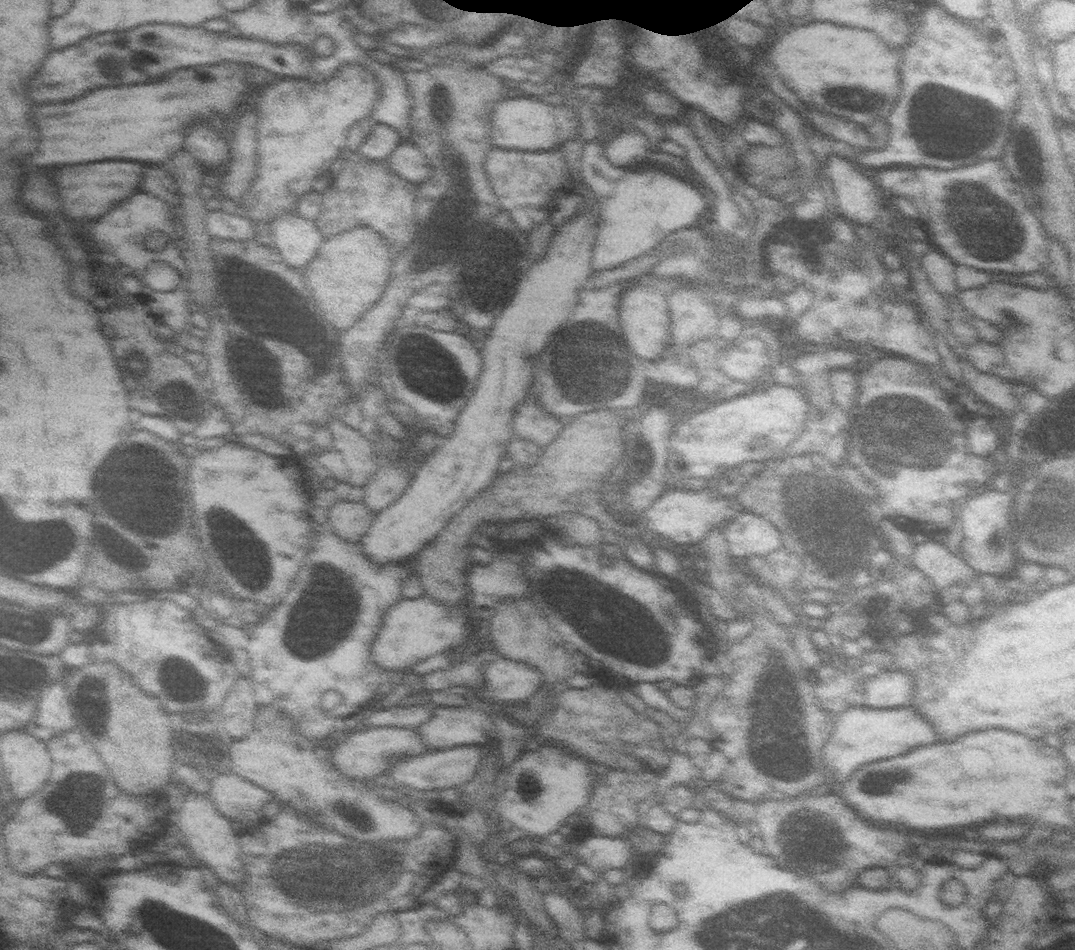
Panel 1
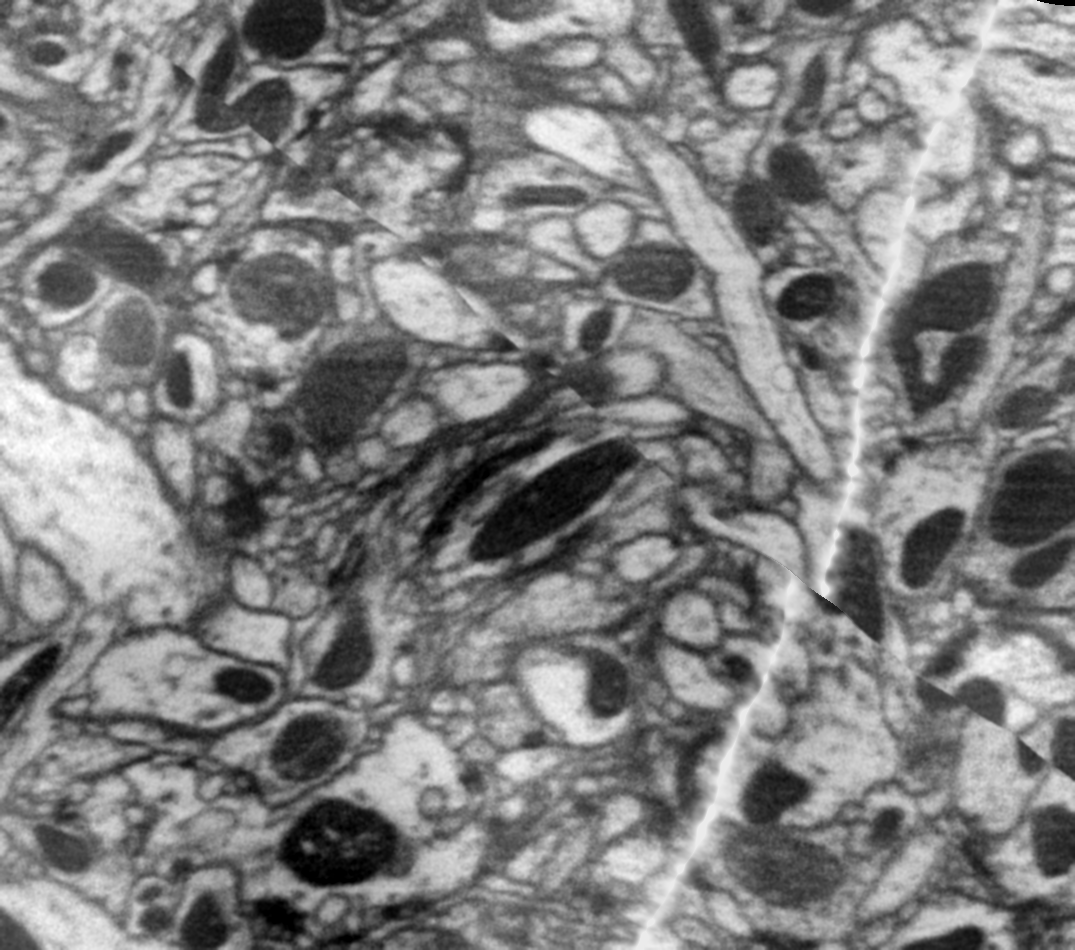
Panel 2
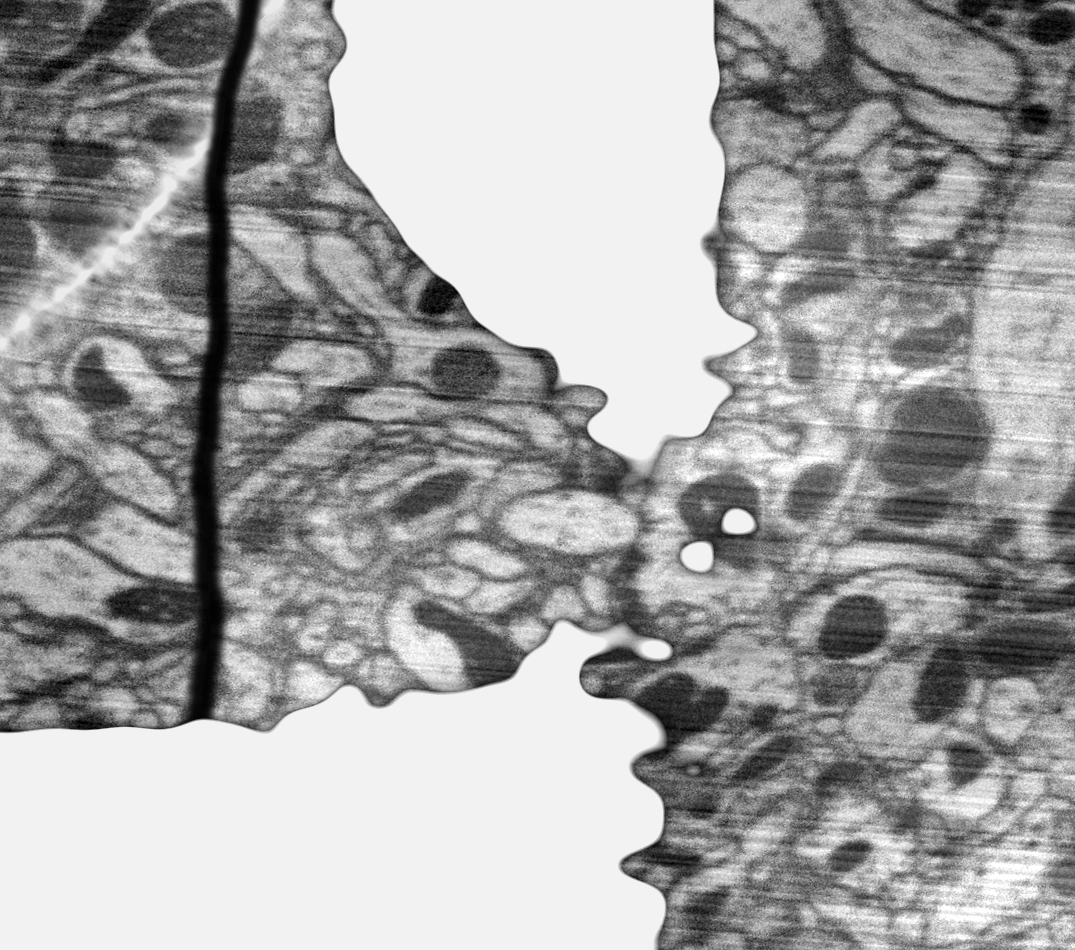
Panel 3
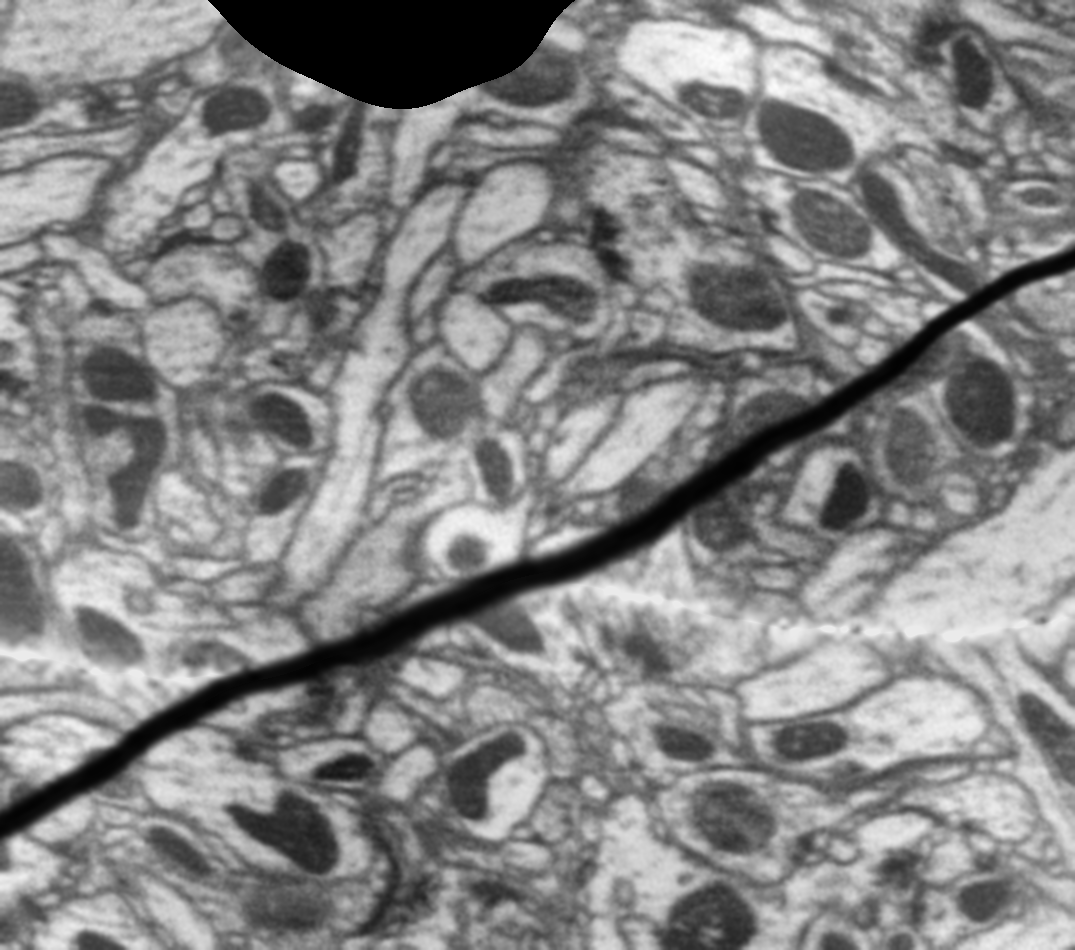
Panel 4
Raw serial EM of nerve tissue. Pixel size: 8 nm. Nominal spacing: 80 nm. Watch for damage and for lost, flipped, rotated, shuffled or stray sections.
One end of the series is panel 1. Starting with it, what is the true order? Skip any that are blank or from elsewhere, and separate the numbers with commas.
1, 2, 4, 3

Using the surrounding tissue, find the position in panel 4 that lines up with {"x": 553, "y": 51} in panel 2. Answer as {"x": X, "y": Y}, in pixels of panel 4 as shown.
{"x": 497, "y": 132}

